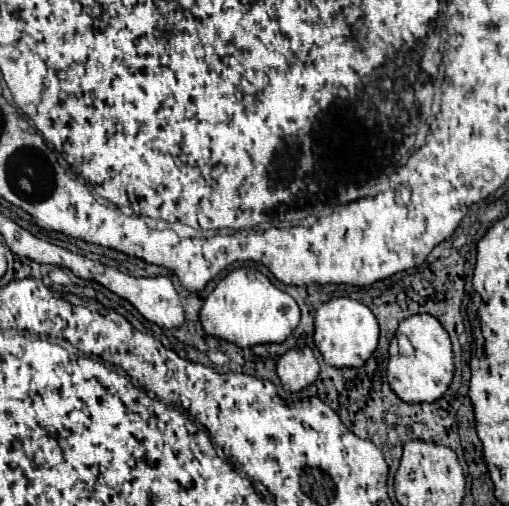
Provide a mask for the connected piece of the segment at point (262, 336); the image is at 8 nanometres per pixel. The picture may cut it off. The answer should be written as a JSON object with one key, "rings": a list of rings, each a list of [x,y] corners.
{"rings":[[[235,268],[207,296],[199,318],[209,336],[249,348],[257,344],[283,342],[299,324],[299,306],[287,292],[275,288],[259,270]]]}

